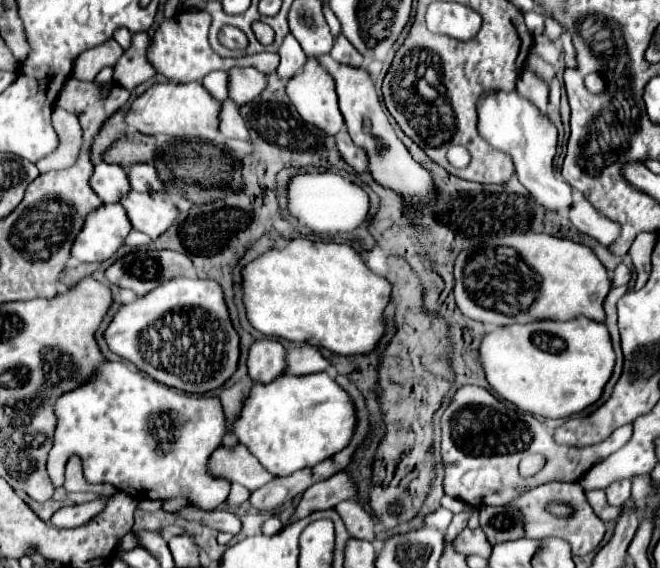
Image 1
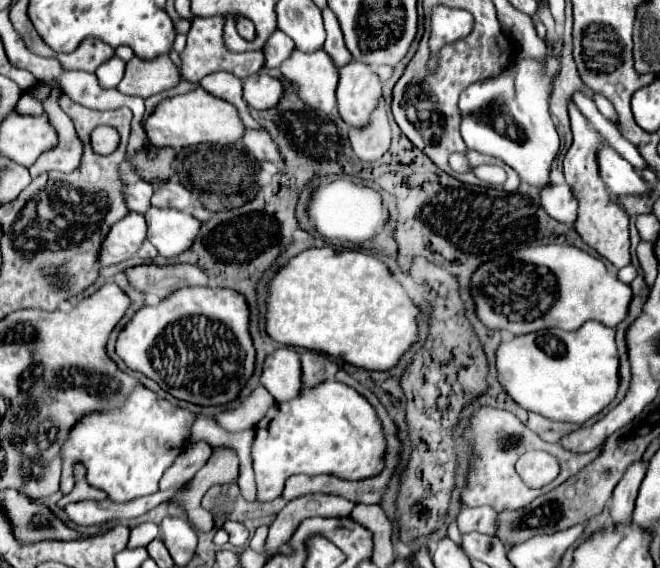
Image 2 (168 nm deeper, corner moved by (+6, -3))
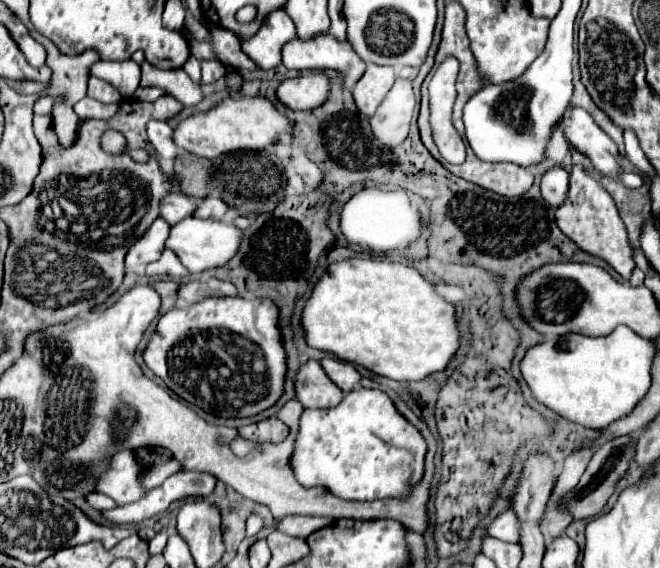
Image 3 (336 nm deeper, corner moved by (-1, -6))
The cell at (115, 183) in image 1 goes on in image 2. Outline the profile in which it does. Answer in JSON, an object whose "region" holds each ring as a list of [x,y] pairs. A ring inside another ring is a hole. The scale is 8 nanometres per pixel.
{"region":[[[146,181],[124,183],[122,185],[122,195],[124,195],[124,203],[126,203],[128,211],[140,213],[140,215],[146,213],[146,207],[150,207],[152,191],[154,191],[152,183],[146,183]]]}

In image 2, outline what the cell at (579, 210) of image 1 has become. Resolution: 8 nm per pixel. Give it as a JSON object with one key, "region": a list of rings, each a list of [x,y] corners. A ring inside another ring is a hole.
{"region":[[[566,183],[550,185],[548,189],[542,189],[540,197],[542,197],[542,207],[546,209],[546,213],[550,217],[554,217],[566,225],[572,225],[576,221],[578,201]]]}

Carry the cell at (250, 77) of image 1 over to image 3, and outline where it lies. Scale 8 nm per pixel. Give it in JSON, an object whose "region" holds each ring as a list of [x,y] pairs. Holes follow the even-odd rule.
{"region":[[[323,72],[297,76],[281,82],[277,88],[277,96],[291,110],[311,110],[327,102],[331,90],[331,78]]]}

